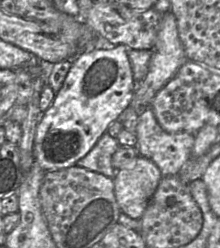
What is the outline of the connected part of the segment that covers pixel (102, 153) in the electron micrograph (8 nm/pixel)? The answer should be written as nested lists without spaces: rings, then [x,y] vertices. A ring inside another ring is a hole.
[[[105,133],[76,165],[113,179],[116,170],[112,165],[112,156],[119,147],[117,139]]]

